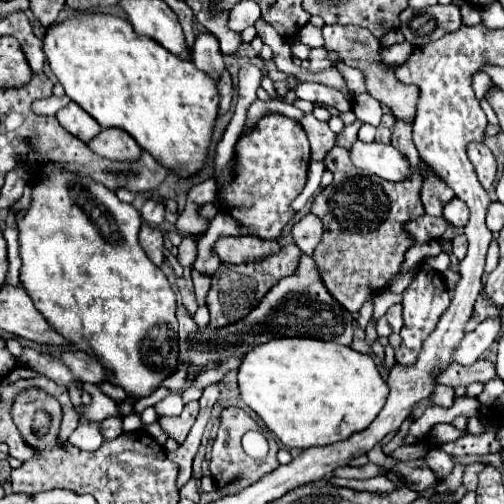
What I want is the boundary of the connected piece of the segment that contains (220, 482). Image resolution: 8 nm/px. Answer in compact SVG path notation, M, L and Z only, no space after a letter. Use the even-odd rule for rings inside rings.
M225 408L221 412L221 424L219 424L219 432L217 432L217 438L213 442L213 450L211 450L211 460L209 460L209 472L217 484L219 490L225 490L225 492L241 492L243 488L251 486L255 480L259 480L261 476L265 476L267 472L275 470L279 466L277 462L277 442L275 438L269 438L269 454L265 458L265 462L257 462L253 458L249 458L245 452L243 452L243 446L241 446L241 438L247 430L259 430L259 432L267 432L265 428L261 428L245 410L241 408Z

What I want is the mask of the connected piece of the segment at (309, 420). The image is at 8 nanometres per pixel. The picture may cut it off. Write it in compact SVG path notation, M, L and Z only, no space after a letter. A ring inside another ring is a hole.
M271 338L243 358L237 372L243 402L289 450L327 446L367 428L387 398L387 384L373 358L317 338Z

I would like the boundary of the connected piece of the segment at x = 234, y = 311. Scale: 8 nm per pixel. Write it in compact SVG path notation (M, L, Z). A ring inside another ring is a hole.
M295 244L283 246L279 254L259 260L259 262L247 262L243 266L235 266L235 264L221 264L219 270L211 276L211 288L207 294L207 308L211 312L211 328L223 328L233 324L235 320L241 320L243 316L247 316L257 304L259 300L283 278L283 276L291 276L297 266L299 266L299 248Z

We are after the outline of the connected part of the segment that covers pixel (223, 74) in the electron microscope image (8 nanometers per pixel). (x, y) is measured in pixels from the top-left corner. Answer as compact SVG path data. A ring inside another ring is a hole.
M203 32L197 36L193 50L191 50L191 62L195 64L195 68L199 68L201 72L209 74L215 80L217 92L221 98L219 112L227 112L229 104L231 104L231 96L233 96L233 84L231 84L231 76L223 64L223 56L221 56L215 34Z

